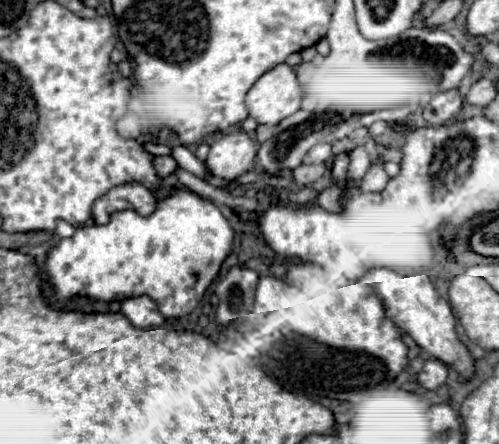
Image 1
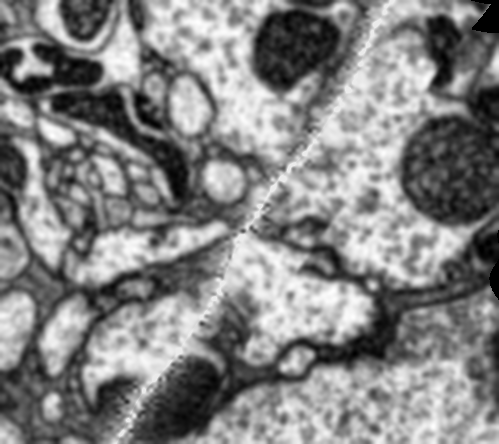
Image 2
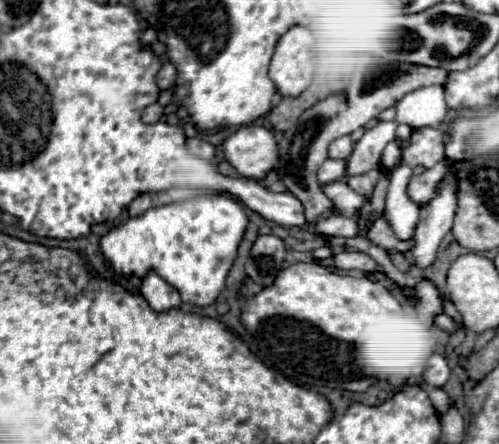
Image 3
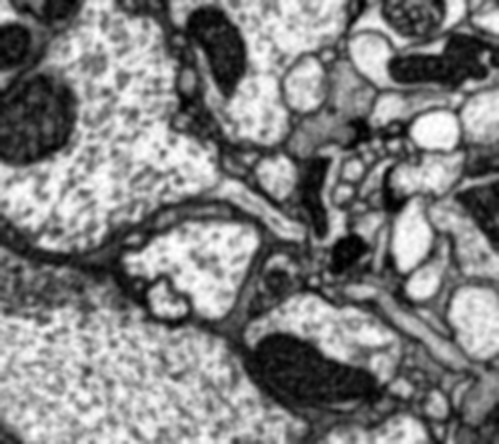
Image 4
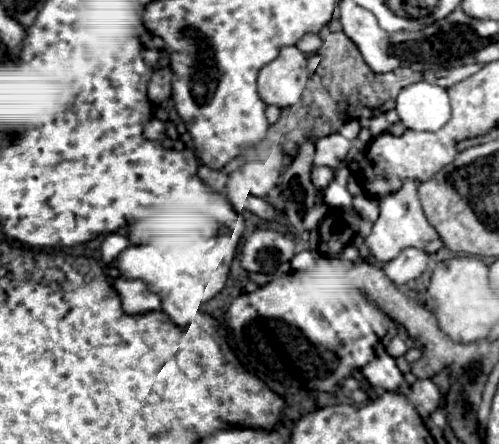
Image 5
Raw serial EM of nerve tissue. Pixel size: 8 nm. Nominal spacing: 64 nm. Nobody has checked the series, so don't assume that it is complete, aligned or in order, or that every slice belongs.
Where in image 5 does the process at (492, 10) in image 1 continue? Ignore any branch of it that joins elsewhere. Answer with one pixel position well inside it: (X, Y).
(483, 3)

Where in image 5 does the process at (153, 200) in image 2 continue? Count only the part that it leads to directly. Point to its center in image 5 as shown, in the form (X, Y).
(323, 176)

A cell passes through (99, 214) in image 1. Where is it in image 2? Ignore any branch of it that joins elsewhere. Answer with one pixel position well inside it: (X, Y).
(308, 234)

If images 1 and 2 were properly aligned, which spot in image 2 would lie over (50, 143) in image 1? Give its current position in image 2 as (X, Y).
(390, 192)

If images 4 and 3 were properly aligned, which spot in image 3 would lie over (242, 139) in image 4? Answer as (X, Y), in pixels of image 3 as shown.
(216, 121)

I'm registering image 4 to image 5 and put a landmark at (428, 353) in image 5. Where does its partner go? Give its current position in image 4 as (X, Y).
(442, 370)

